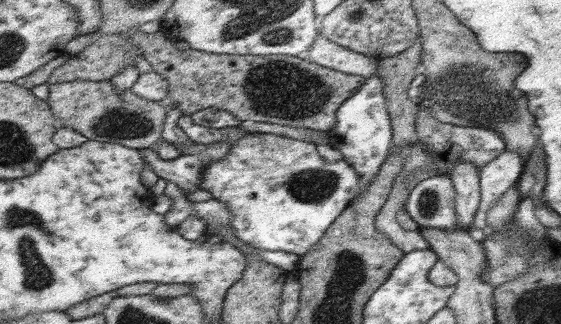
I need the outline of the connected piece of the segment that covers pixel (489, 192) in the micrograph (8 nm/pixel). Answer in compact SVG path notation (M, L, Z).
M505 151L500 157L490 161L480 170L480 204L473 220L474 228L484 229L488 208L494 207L498 200L502 199L506 191L514 187L514 183L519 183L524 175L524 160L517 151Z

